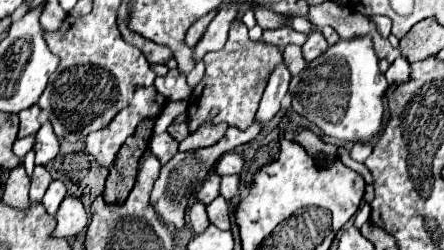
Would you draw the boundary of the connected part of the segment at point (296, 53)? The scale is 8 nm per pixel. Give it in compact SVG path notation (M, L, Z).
M285 46L283 48L283 56L285 58L286 66L293 76L300 73L303 69L305 69L305 67L307 67L307 62L305 61L302 49L299 46Z

